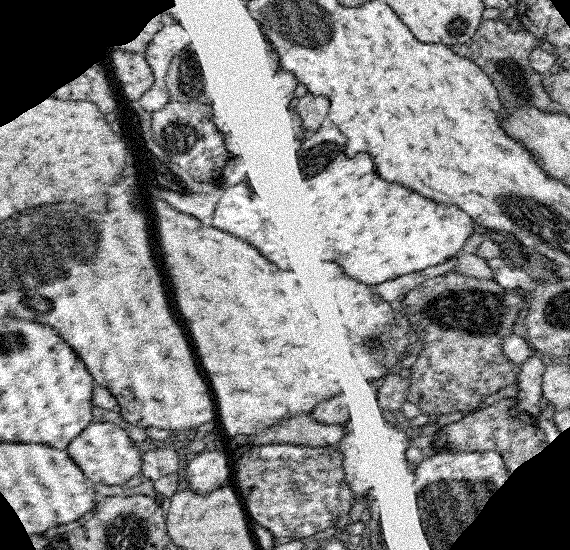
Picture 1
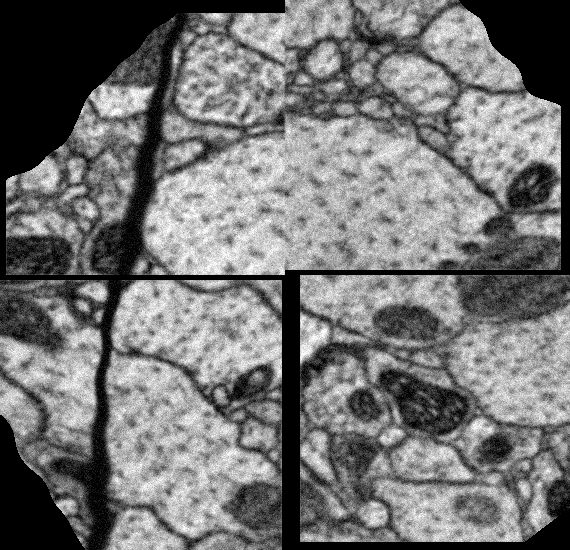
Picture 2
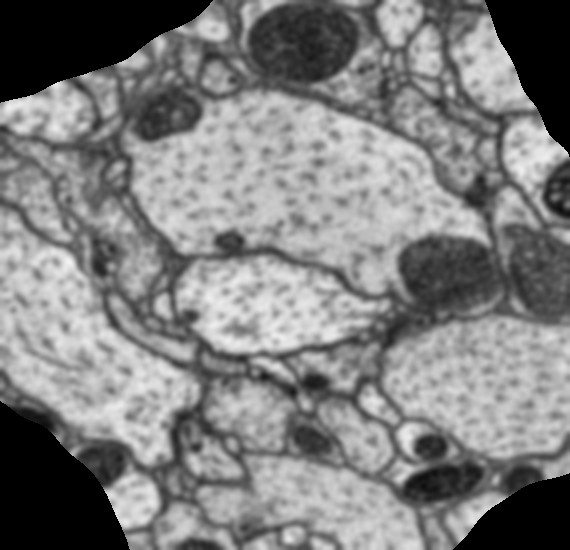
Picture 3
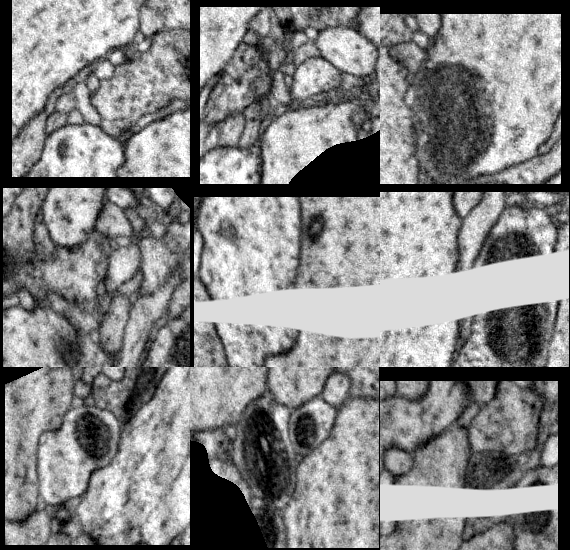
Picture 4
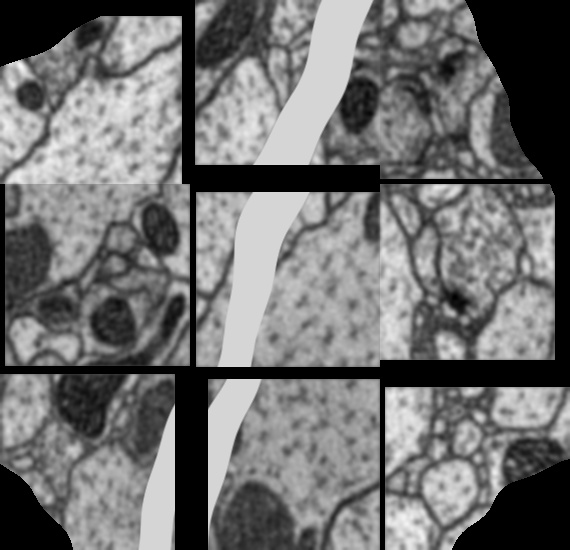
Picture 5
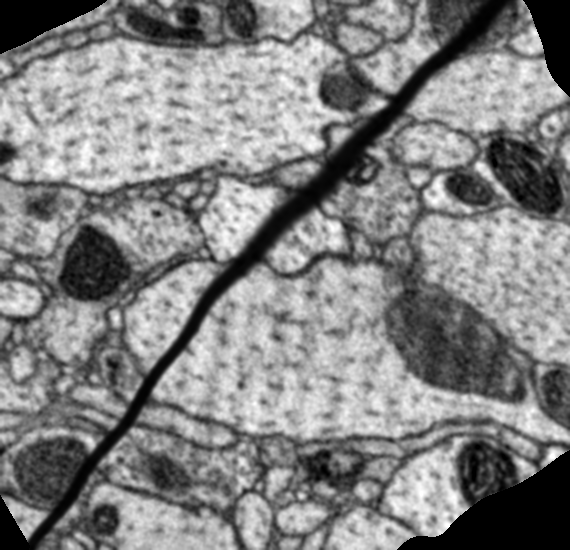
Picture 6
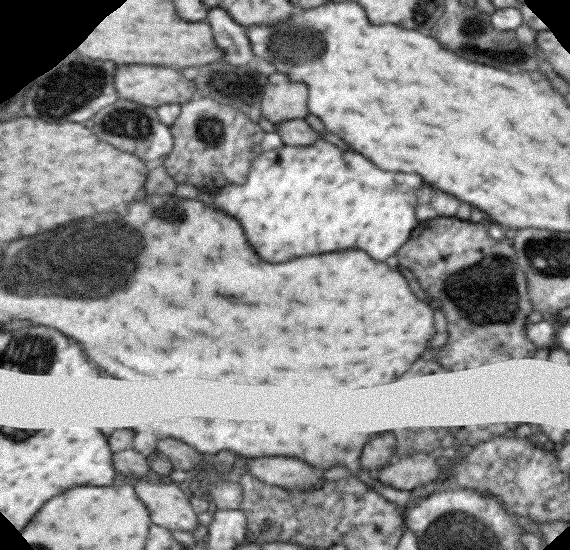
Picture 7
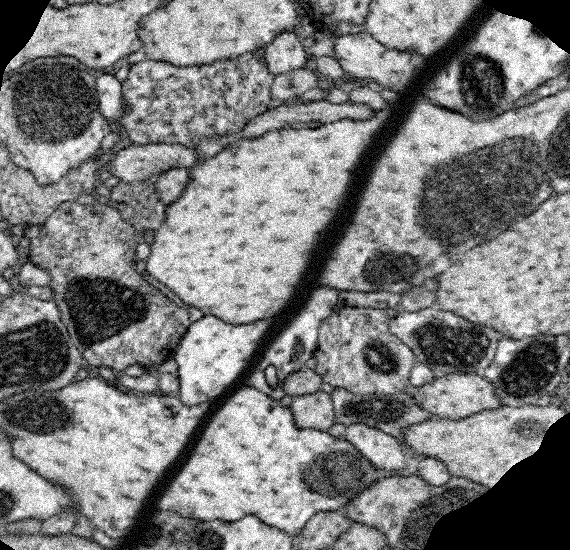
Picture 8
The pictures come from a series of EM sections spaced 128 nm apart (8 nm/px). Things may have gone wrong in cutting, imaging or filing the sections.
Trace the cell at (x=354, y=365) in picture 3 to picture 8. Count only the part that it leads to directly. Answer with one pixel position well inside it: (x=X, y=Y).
(x=357, y=353)

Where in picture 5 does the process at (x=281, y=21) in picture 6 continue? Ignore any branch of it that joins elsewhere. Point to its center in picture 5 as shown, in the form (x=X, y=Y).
(x=11, y=120)

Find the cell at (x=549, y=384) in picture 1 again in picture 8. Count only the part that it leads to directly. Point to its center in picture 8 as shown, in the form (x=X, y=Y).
(x=0, y=254)

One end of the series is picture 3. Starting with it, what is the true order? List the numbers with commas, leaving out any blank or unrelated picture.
3, 4, 6, 7, 8, 2, 1, 5

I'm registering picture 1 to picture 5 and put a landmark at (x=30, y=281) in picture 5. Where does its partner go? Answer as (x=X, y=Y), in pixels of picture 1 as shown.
(x=270, y=20)

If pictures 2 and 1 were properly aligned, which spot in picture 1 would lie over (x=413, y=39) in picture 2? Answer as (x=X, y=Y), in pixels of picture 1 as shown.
(x=111, y=501)

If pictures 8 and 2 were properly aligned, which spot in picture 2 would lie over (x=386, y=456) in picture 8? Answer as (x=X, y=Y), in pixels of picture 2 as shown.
(x=331, y=486)

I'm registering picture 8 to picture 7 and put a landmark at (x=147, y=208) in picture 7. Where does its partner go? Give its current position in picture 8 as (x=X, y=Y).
(x=411, y=262)

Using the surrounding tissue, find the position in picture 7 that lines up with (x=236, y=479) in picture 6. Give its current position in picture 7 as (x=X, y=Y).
(x=251, y=512)

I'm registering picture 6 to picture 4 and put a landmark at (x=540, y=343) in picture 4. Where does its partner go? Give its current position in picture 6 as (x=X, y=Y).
(x=176, y=507)

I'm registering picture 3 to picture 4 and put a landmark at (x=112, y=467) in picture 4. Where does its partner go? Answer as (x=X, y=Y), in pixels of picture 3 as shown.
(x=128, y=453)

